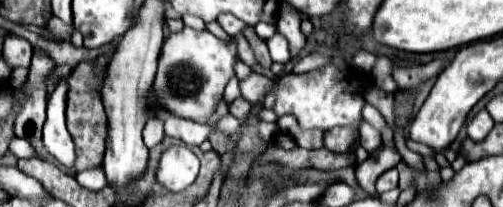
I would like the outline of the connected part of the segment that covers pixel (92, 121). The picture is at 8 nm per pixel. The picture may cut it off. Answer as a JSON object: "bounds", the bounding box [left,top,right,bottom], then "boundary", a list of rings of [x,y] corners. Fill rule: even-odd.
{"bounds":[67,62,107,172],"boundary":[[[81,62],[73,68],[69,76],[69,96],[67,96],[67,130],[75,142],[77,150],[77,172],[95,168],[103,162],[105,152],[105,136],[107,136],[107,116],[103,112],[103,104],[99,100],[99,90],[103,86],[105,74],[95,78],[95,70],[91,62]]]}

